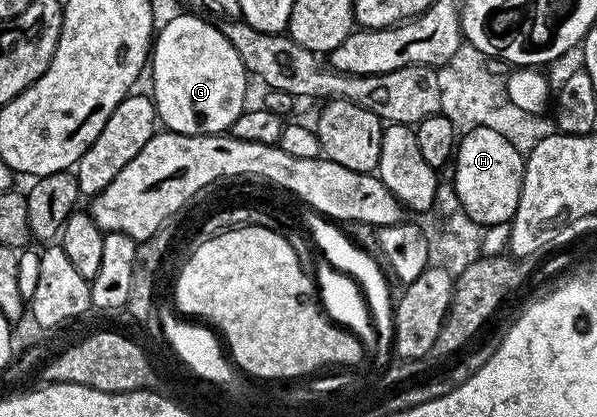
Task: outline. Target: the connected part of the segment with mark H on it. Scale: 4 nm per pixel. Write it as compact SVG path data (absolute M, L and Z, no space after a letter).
M474 128L465 133L456 145L456 155L452 160L454 168L454 192L458 195L461 211L466 213L468 218L472 218L483 226L496 223L504 223L514 219L516 206L520 202L520 190L522 189L522 179L526 162L524 154L504 138L504 134L496 134L496 130L487 128Z

